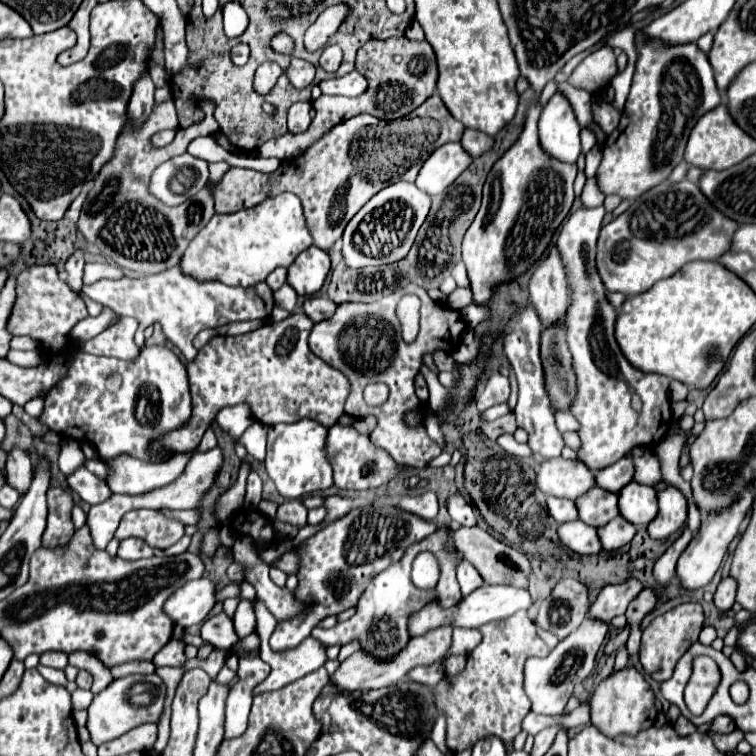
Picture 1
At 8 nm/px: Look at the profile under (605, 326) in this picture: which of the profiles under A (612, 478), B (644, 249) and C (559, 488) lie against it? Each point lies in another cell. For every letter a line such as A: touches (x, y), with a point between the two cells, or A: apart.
A: touches (610, 465)
B: touches (595, 261)
C: touches (586, 465)

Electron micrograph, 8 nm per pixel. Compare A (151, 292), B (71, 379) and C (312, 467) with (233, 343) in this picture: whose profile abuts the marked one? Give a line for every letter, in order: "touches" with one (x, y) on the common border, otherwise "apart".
A: touches (195, 355)
B: touches (179, 425)
C: touches (301, 419)

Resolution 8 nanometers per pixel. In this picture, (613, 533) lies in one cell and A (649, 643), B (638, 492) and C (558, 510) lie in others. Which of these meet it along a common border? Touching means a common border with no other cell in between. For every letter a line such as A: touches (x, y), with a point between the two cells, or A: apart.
A: apart
B: touches (628, 520)
C: apart

